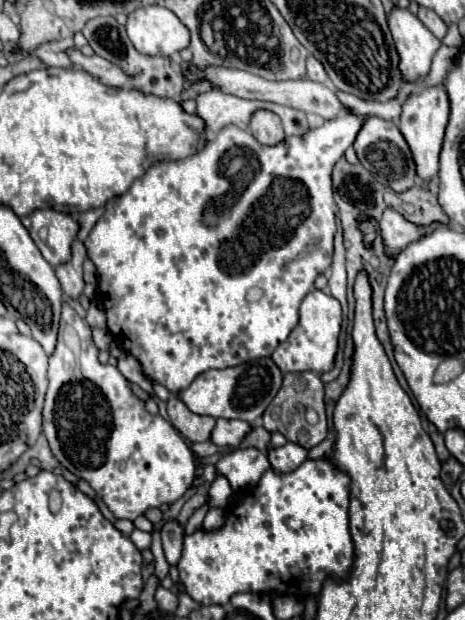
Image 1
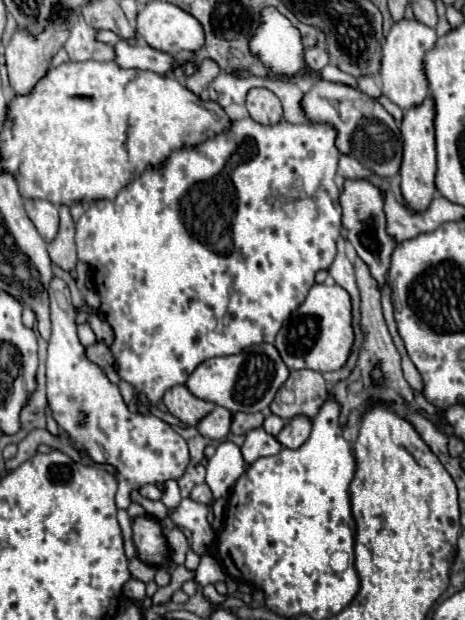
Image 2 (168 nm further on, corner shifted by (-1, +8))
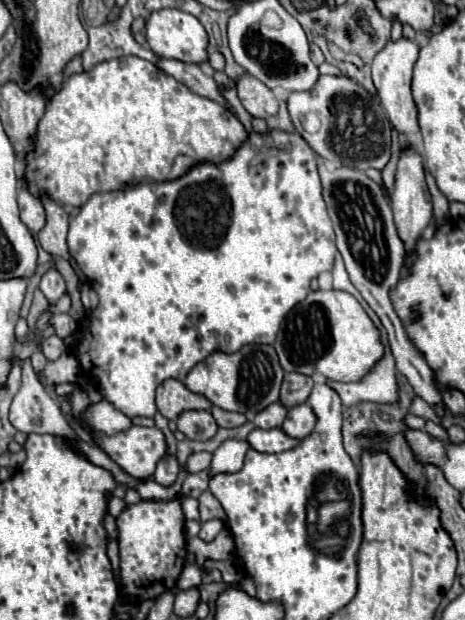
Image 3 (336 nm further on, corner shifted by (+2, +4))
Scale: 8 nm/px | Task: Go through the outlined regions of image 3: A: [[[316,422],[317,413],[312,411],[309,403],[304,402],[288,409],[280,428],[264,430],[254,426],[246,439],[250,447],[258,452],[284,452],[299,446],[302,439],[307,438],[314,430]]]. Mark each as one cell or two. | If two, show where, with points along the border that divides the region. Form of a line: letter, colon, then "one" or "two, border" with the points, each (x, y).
A: two, border (281, 426), (289, 435), (301, 440)

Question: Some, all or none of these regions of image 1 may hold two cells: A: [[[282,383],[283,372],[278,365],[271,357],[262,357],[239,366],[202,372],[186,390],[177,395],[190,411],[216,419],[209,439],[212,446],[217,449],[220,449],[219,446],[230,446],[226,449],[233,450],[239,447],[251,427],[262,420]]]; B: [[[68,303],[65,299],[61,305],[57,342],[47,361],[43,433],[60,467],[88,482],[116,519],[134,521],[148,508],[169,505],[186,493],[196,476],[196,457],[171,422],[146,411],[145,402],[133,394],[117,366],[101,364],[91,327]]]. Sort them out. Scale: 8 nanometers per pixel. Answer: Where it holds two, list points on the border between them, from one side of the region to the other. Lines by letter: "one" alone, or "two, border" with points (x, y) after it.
A: two, border (216, 419), (218, 417), (244, 419), (252, 425)
B: one

